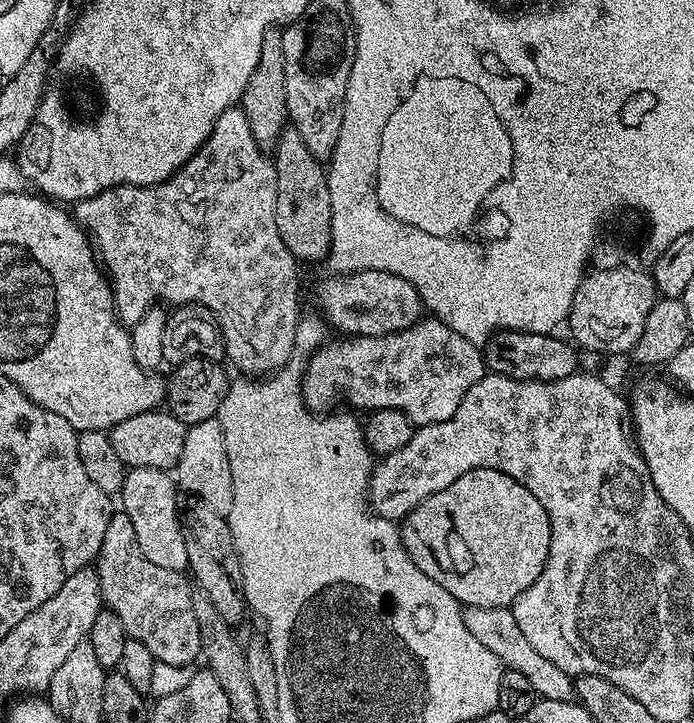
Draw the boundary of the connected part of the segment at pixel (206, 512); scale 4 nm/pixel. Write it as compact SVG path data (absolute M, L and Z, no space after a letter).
M198 499L191 501L192 505L182 512L184 537L186 538L186 554L188 555L188 572L191 579L198 583L199 591L204 592L210 602L222 614L224 621L230 625L238 622L246 613L244 603L244 579L238 562L238 550L234 550L234 538L230 534L227 519L221 513L210 510L206 502Z

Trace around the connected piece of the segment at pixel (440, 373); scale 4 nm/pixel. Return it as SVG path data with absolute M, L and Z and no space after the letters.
M421 318L415 324L411 324L406 330L398 330L390 334L382 334L381 336L352 336L351 338L340 338L337 344L331 342L325 343L316 349L311 356L307 357L304 364L304 374L300 382L300 393L304 396L304 404L309 412L317 414L327 413L329 410L335 409L345 400L347 407L352 410L360 410L356 408L364 408L363 410L375 410L385 408L386 410L402 410L402 414L406 414L406 418L410 418L413 426L421 424L433 424L434 422L446 422L446 418L450 418L458 410L458 406L462 406L462 398L466 398L466 394L470 394L470 386L474 386L486 374L485 357L482 355L481 349L468 341L462 334L453 332L452 327L444 323L443 320L435 318Z

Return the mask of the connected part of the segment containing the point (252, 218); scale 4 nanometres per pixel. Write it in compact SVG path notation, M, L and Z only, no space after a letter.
M237 106L234 108L228 108L222 114L222 118L218 118L218 122L214 126L214 130L210 134L210 138L206 138L206 142L195 152L187 162L182 165L176 172L176 175L170 177L170 179L165 180L162 184L152 184L149 188L139 188L133 184L120 184L116 188L107 188L98 193L97 196L92 196L89 200L78 200L74 204L74 215L77 224L81 228L85 229L94 245L95 251L98 253L99 263L102 265L103 271L106 273L111 285L112 285L112 302L114 305L114 311L117 316L120 317L121 324L125 326L131 326L138 323L141 318L144 317L145 312L150 308L157 307L161 304L164 306L183 306L185 304L202 304L205 308L211 310L216 316L216 322L220 326L220 333L224 336L224 350L227 359L230 361L232 359L232 364L236 368L241 368L241 373L247 374L252 378L264 378L269 374L278 371L283 368L289 360L293 359L294 353L296 352L296 330L300 327L300 322L302 319L302 313L300 313L300 272L296 267L298 267L298 261L294 254L290 254L290 250L286 246L286 242L282 242L282 234L278 234L278 218L276 217L276 199L278 198L278 190L276 189L276 165L270 159L269 153L265 149L258 146L258 142L254 142L254 133L250 130L250 122L246 122L246 114L244 109Z

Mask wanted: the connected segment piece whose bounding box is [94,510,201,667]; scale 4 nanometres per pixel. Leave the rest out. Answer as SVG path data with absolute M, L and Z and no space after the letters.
M122 510L113 511L94 567L103 607L118 614L131 639L148 647L156 661L180 667L197 663L201 655L200 631L194 618L193 589L188 588L189 577L182 572L154 566L154 562L142 554L142 546L138 546L138 538L134 536L134 525Z

